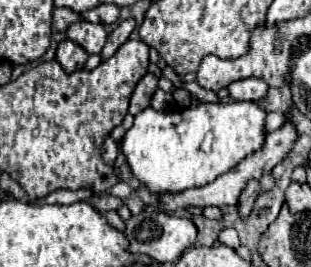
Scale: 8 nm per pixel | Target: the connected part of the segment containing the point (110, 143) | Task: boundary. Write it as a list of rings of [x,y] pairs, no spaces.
[[[106,137],[104,147],[102,147],[102,159],[104,159],[104,163],[114,165],[116,157],[118,157],[118,145],[116,145],[116,141],[112,137]]]

